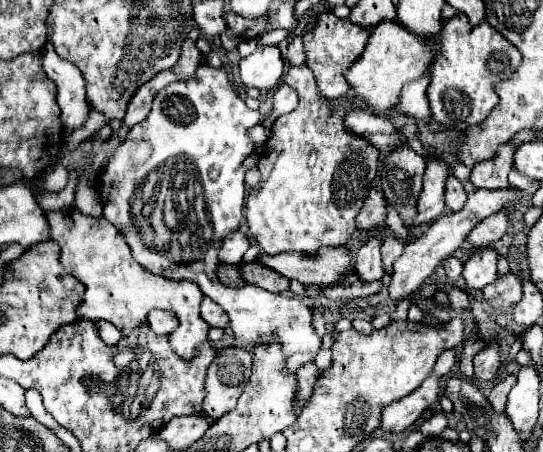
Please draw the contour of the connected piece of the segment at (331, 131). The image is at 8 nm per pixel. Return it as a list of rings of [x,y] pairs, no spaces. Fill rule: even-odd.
[[[290,68],[284,76],[284,82],[296,90],[298,106],[290,114],[278,116],[272,126],[270,138],[258,160],[262,180],[250,190],[246,200],[246,220],[250,234],[266,254],[272,256],[288,250],[314,254],[322,246],[346,244],[356,232],[356,216],[378,176],[380,152],[366,138],[358,138],[344,126],[344,114],[360,108],[352,98],[324,98],[314,82],[312,70],[308,68]]]

